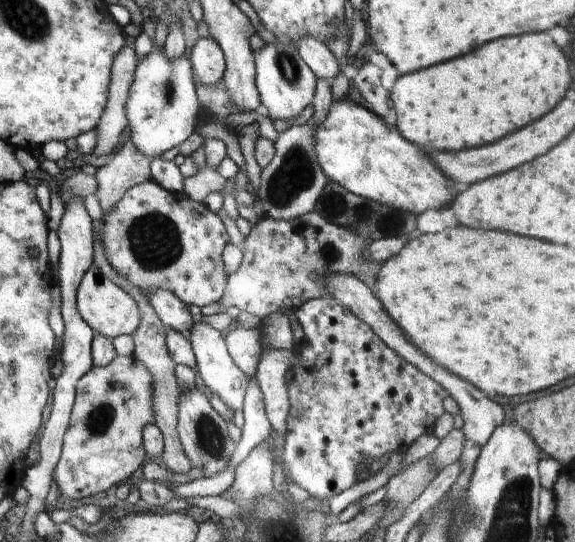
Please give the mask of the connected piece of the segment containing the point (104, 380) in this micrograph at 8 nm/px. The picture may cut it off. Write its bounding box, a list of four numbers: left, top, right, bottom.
[54,355,154,499]

